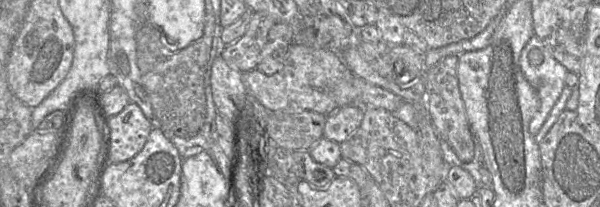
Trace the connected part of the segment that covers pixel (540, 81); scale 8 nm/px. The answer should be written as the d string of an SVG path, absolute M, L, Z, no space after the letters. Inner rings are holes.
M532 36L520 56L520 67L528 82L537 89L541 105L534 114L529 131L535 135L547 119L551 109L560 97L565 85L568 70L559 63L537 36ZM538 49L543 55L540 65L529 62L529 53Z

